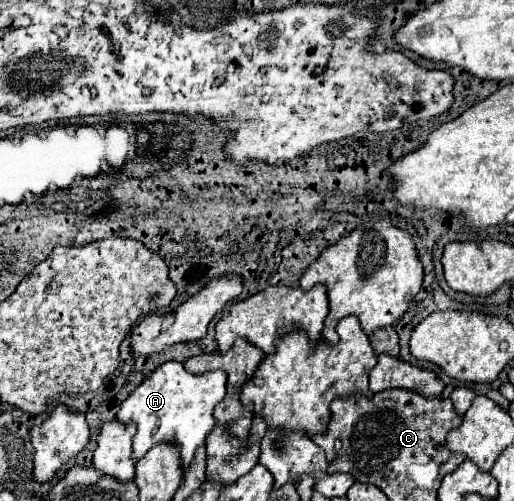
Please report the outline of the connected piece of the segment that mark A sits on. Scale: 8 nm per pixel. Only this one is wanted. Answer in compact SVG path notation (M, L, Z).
M166 362L162 364L160 368L156 368L120 406L116 418L118 422L122 424L130 424L134 422L138 432L134 436L134 450L132 450L132 456L134 460L140 460L146 456L146 452L156 446L156 444L178 444L180 446L180 460L182 460L182 466L184 470L190 468L190 462L194 460L196 456L196 450L200 446L204 446L208 434L212 432L212 428L216 426L214 422L214 406L218 402L222 402L226 396L226 374L222 374L222 370L216 370L216 372L206 372L206 374L200 374L200 376L194 376L194 374L188 374L184 370L184 366L180 362Z

